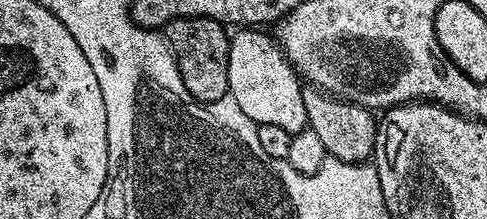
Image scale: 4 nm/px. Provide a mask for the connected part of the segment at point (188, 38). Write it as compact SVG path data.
M186 16L166 25L165 35L185 82L185 90L198 104L212 104L229 93L229 32L224 25L209 18Z

